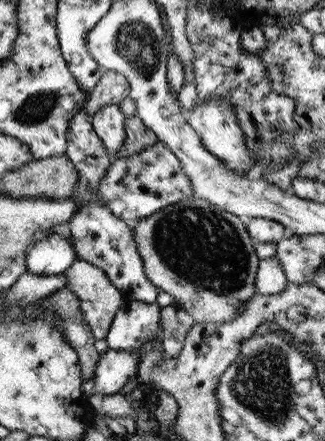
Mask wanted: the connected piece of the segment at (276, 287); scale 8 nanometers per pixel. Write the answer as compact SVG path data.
M275 255L258 261L256 273L256 294L265 298L285 291L288 280L281 261Z

